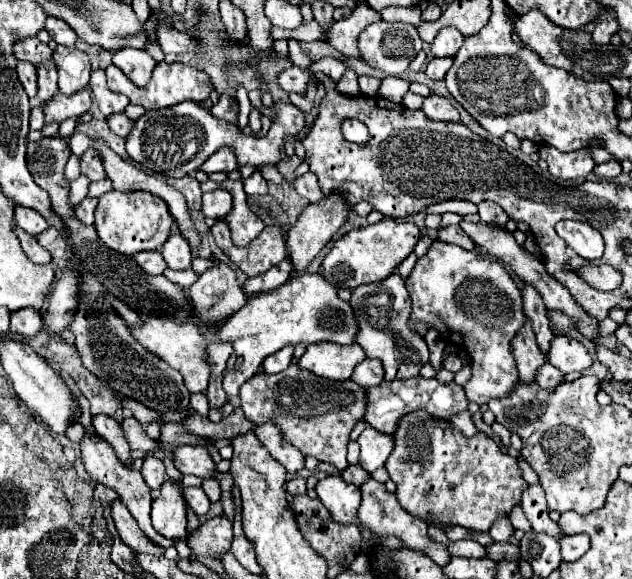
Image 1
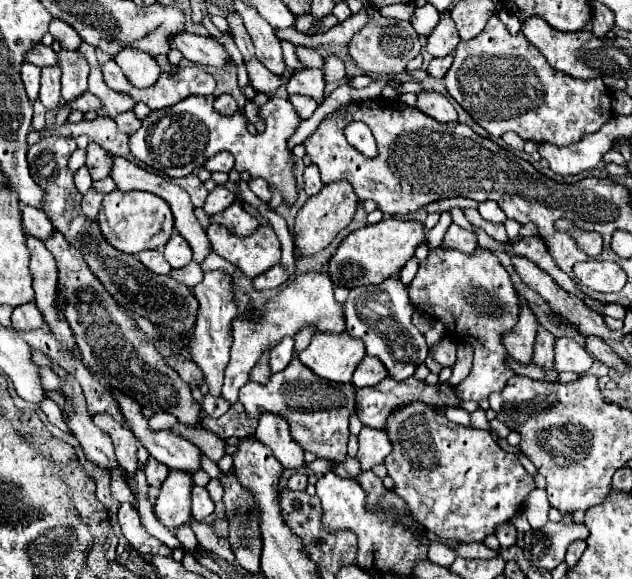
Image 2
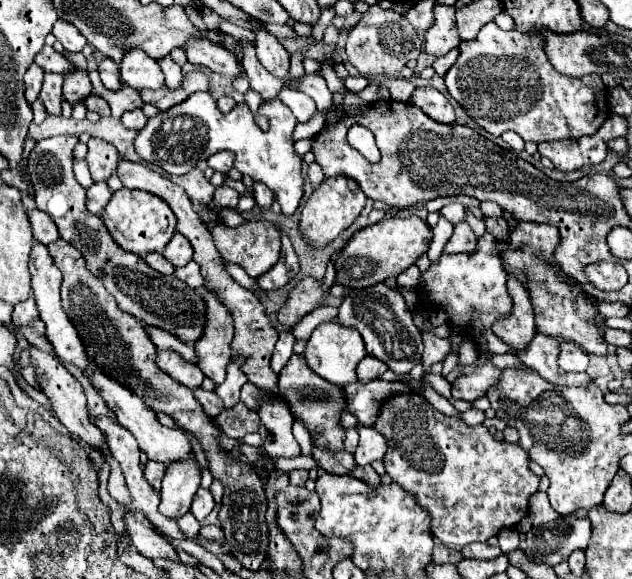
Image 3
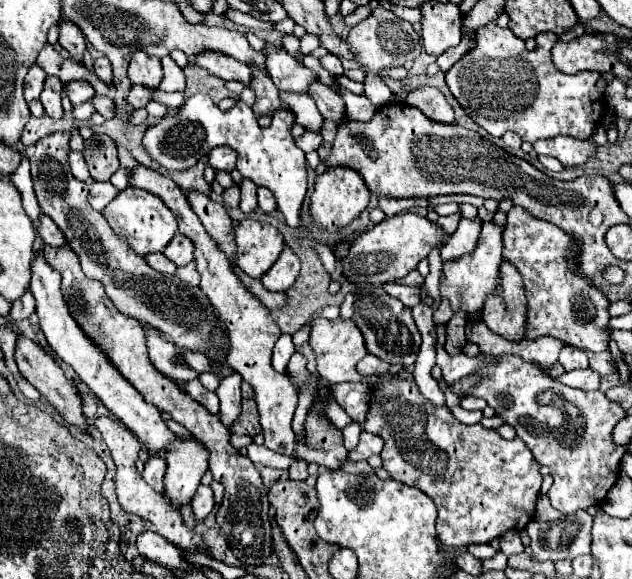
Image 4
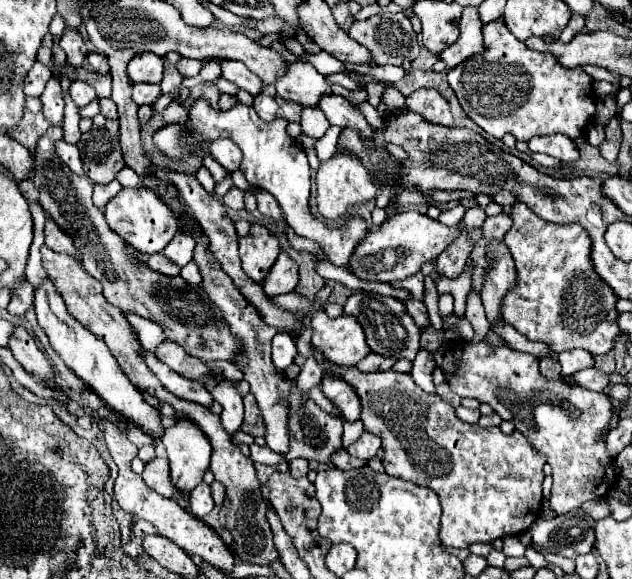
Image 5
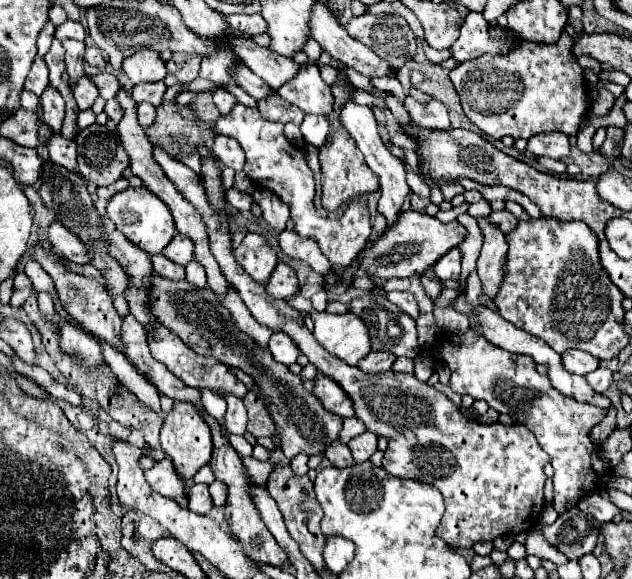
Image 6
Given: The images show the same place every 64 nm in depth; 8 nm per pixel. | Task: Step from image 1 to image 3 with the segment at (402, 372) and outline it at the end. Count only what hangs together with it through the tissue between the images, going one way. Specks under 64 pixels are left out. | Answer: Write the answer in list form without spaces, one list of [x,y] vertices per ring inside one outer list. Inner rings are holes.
[[[380,282],[370,288],[348,290],[338,312],[338,322],[344,324],[346,328],[356,328],[366,344],[366,352],[382,360],[398,376],[410,374],[410,370],[422,360],[424,352],[422,334],[414,326],[412,310],[408,310],[406,300],[400,294],[398,286]]]

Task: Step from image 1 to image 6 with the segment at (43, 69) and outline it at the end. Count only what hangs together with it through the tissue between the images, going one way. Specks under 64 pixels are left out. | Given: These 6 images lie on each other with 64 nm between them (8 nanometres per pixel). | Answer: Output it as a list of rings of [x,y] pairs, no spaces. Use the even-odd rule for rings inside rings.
[[[48,86],[40,98],[42,102],[42,120],[46,126],[54,128],[56,132],[60,132],[60,126],[62,126],[62,120],[64,120],[64,100],[60,96],[60,92],[54,88],[54,86]]]

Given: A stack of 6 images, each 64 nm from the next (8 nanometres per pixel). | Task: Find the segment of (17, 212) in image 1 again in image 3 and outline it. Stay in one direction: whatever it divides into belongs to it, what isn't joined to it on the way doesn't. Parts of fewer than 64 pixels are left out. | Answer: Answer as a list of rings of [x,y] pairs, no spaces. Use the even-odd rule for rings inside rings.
[[[38,208],[28,210],[28,220],[30,220],[30,224],[32,224],[32,234],[34,234],[34,238],[36,238],[38,242],[50,244],[50,242],[54,242],[54,240],[60,238],[58,228],[56,228],[56,224],[52,222],[52,218],[50,218],[48,214],[40,212]]]

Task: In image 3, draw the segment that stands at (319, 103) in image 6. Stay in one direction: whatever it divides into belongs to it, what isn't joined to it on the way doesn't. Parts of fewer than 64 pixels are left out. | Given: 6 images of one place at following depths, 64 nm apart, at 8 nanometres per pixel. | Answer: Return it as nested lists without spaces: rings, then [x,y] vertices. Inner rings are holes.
[[[248,16],[248,28],[254,32],[256,36],[256,56],[260,60],[260,64],[274,76],[284,78],[288,74],[288,66],[290,66],[290,54],[284,50],[284,46],[276,40],[276,36],[272,36],[262,22],[252,20],[252,16]]]

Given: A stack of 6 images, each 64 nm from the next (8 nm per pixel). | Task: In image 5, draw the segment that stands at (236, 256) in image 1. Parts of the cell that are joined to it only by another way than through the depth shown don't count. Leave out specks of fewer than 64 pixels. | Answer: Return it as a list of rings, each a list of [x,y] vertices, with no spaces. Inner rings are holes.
[[[250,224],[248,234],[240,238],[240,260],[244,272],[256,282],[264,280],[264,276],[276,262],[278,254],[280,254],[278,236],[262,224]]]

